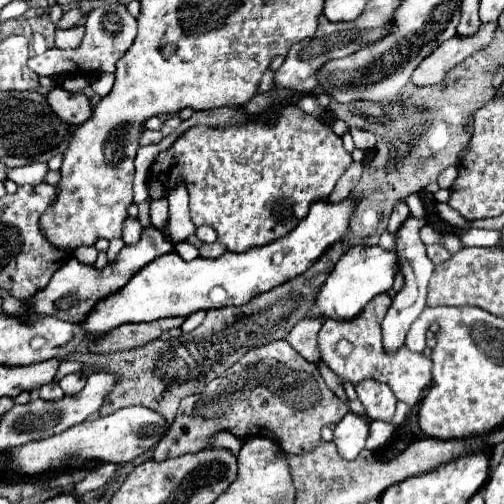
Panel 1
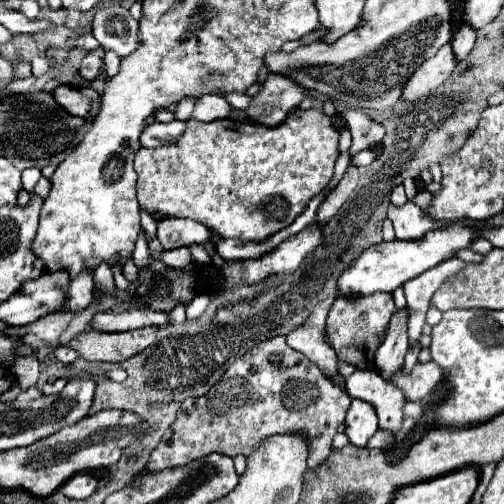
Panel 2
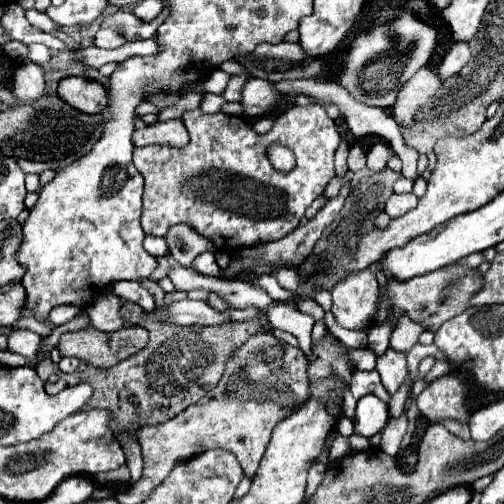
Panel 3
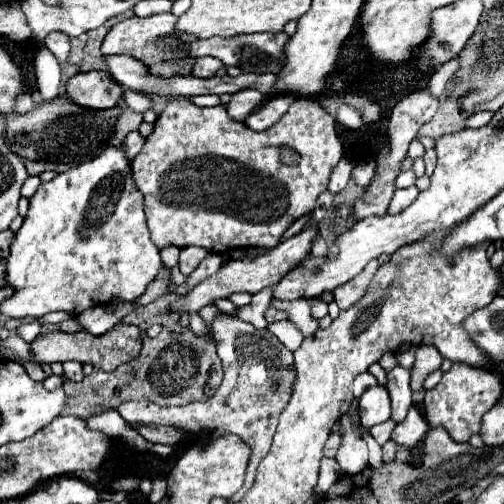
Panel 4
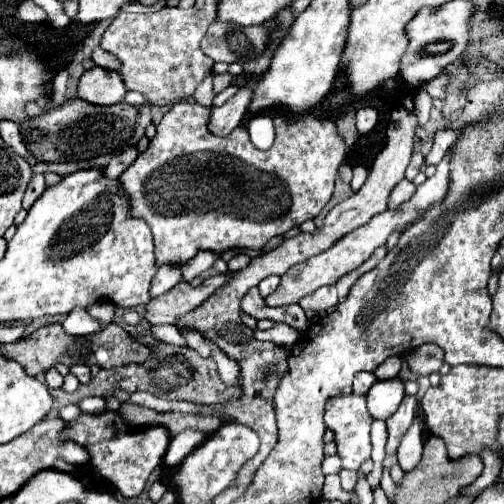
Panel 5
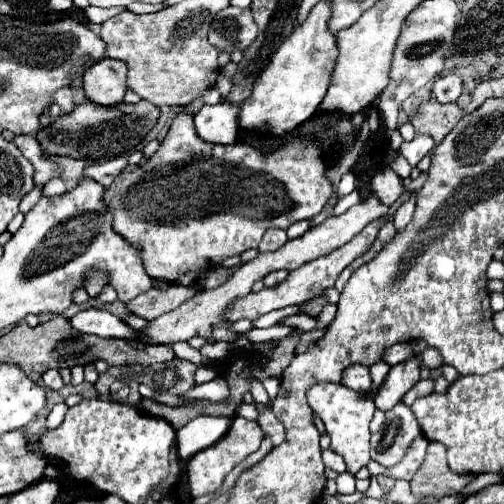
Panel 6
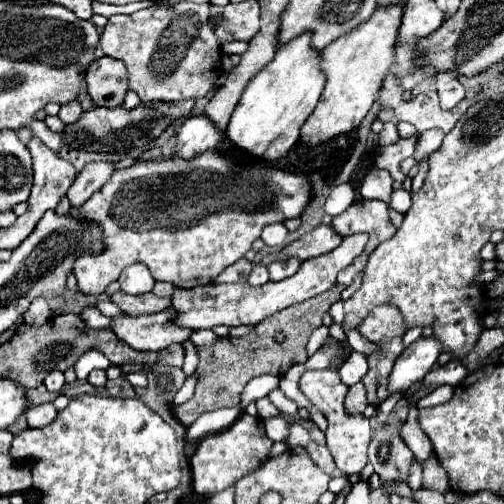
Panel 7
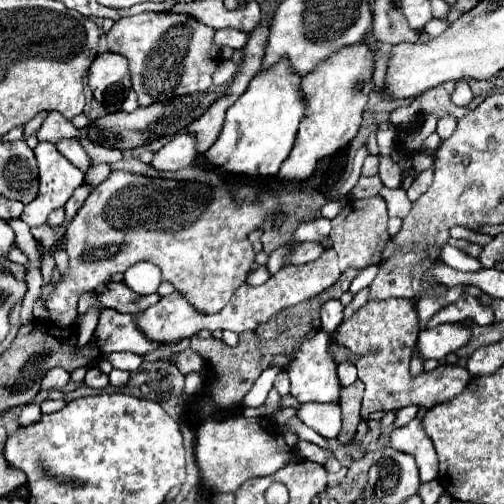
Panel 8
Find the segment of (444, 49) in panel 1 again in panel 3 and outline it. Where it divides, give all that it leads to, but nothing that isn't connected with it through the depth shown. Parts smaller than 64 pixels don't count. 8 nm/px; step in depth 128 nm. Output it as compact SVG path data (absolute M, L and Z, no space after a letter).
M432 66L420 68L420 72L416 72L416 76L412 76L412 80L408 80L408 84L404 84L404 88L398 92L398 100L392 108L394 118L400 124L410 126L416 110L424 102L428 102L440 86L442 86L442 80L436 68Z

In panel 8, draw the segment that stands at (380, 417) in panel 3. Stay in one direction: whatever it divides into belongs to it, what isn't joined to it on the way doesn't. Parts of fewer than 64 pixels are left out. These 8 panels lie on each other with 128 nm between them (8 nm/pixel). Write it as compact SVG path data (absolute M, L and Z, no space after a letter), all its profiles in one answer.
M440 324L436 328L428 328L422 330L418 334L416 346L414 346L414 354L420 360L442 360L446 354L456 352L458 348L466 346L470 338L470 330L468 326L462 324Z

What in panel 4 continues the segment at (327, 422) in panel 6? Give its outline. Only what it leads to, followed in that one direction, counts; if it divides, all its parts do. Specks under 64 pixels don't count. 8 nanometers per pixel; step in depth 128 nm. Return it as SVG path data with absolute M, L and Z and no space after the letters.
M346 412L340 416L344 438L336 454L336 460L344 474L356 474L360 472L360 468L364 468L364 464L368 464L368 448L366 448L366 442L360 440L356 432L352 432L354 422L358 422L358 414Z

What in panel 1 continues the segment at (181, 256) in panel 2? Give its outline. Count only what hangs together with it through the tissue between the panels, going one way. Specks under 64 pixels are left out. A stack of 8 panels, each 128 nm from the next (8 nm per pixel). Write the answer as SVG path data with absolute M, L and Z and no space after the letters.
M154 226L142 228L140 240L136 244L132 244L132 246L124 246L116 256L116 262L108 262L102 270L98 270L96 266L82 264L76 258L68 260L68 264L64 264L60 270L56 270L56 274L52 276L48 288L44 288L44 292L32 296L30 302L34 304L38 314L44 314L44 316L50 314L50 316L60 316L60 320L80 322L88 314L88 310L94 308L96 300L100 300L104 296L110 296L112 292L120 290L122 286L128 284L128 280L140 268L144 268L154 258L158 258L162 254L168 254L168 252L174 252L174 244L170 240L166 240L164 234L158 228L154 228Z

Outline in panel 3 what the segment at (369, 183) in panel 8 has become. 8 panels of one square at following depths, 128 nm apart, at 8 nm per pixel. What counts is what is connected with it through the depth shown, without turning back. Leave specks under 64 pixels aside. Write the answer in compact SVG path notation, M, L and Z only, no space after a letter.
M393 193L392 196L388 198L388 202L386 202L386 214L388 214L390 218L400 218L400 216L404 216L408 210L414 208L414 206L418 204L418 200L412 193L404 194L404 196Z

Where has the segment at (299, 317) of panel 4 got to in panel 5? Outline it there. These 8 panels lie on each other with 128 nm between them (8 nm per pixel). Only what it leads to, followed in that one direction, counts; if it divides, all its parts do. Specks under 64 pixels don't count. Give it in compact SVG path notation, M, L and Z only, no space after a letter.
M324 286L324 288L316 290L312 296L306 296L306 298L300 300L300 306L302 306L304 312L328 310L336 304L338 304L338 298L336 298L336 288L334 286Z

